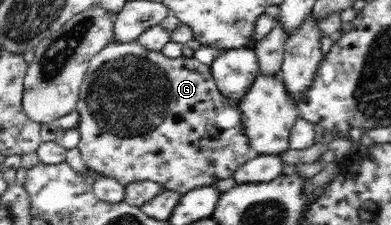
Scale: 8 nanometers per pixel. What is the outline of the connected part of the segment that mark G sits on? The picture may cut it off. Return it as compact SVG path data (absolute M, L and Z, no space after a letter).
M137 40L129 43L111 41L94 58L91 58L89 69L80 87L80 100L76 110L80 115L77 128L81 134L78 149L81 151L83 160L85 160L86 167L94 173L115 179L123 186L135 181L151 181L157 183L164 190L185 195L185 193L195 189L209 187L223 179L232 178L241 165L245 165L247 161L251 161L256 157L256 154L249 147L249 140L245 137L245 132L243 132L243 124L241 124L242 111L239 104L219 92L219 88L217 88L217 84L215 84L215 80L211 75L211 68L208 65L197 61L193 56L168 58L161 52L147 50L147 48L139 46Z

